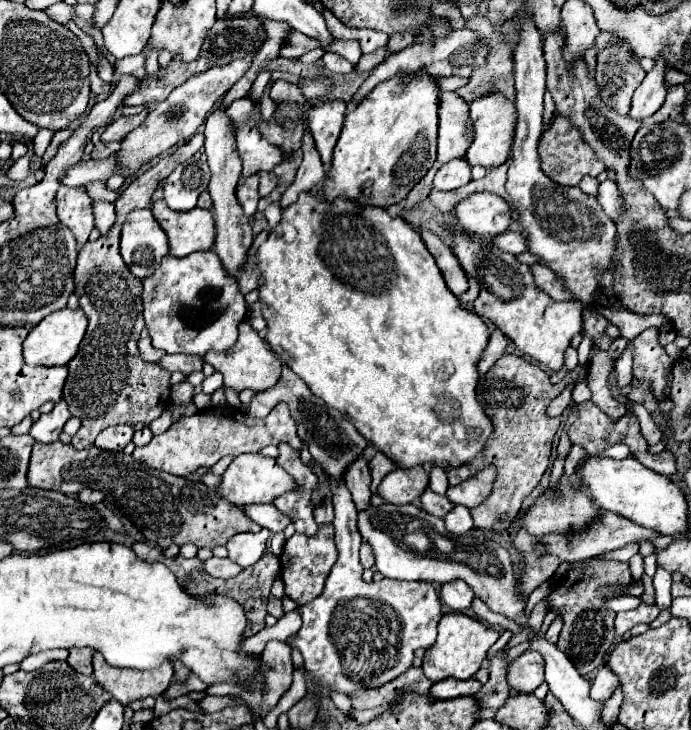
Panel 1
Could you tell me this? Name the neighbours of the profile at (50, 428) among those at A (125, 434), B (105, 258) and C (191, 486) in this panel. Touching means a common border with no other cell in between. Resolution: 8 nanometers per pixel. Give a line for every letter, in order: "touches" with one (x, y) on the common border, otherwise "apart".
A: apart
B: touches (67, 406)
C: touches (46, 443)

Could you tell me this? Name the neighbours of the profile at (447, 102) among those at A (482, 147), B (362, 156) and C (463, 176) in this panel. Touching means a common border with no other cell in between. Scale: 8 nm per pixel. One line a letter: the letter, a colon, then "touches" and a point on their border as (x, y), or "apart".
A: touches (472, 131)
B: touches (437, 125)
C: touches (452, 159)

